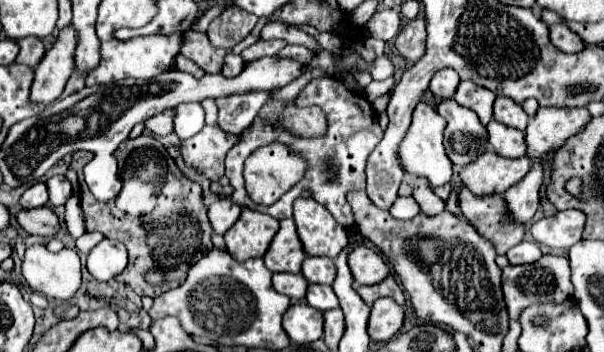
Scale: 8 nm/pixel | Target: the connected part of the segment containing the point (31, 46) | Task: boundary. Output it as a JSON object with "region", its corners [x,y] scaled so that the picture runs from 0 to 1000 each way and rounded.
{"region":[[[56,105],[33,111],[33,151],[26,162],[26,179],[60,190],[66,179],[70,156],[73,156],[73,128],[70,128],[66,111],[56,111]]]}

